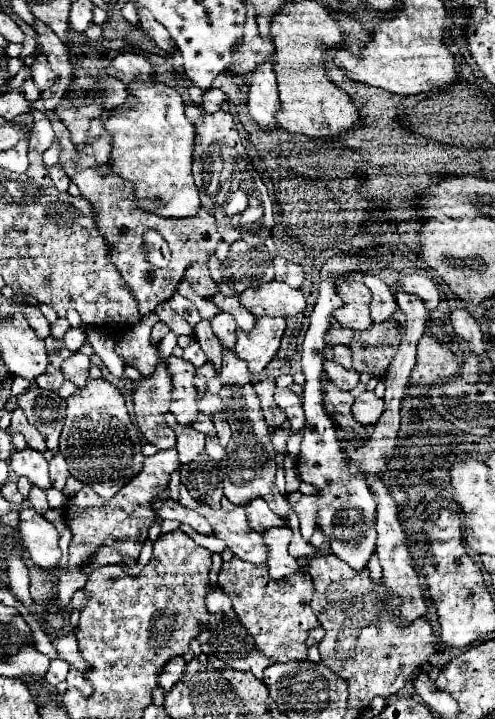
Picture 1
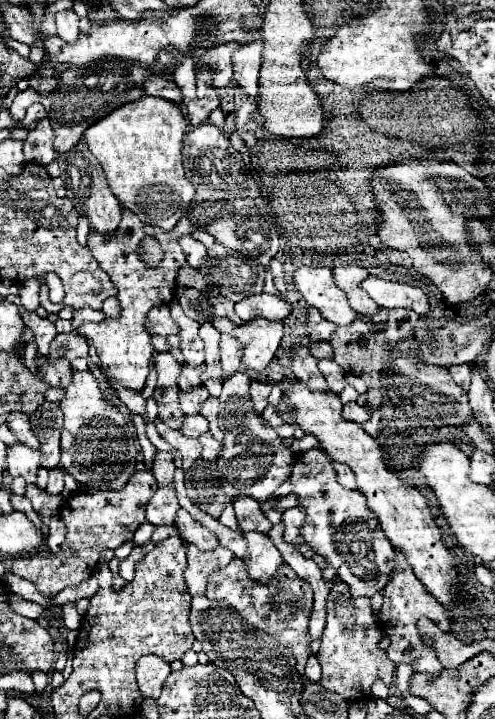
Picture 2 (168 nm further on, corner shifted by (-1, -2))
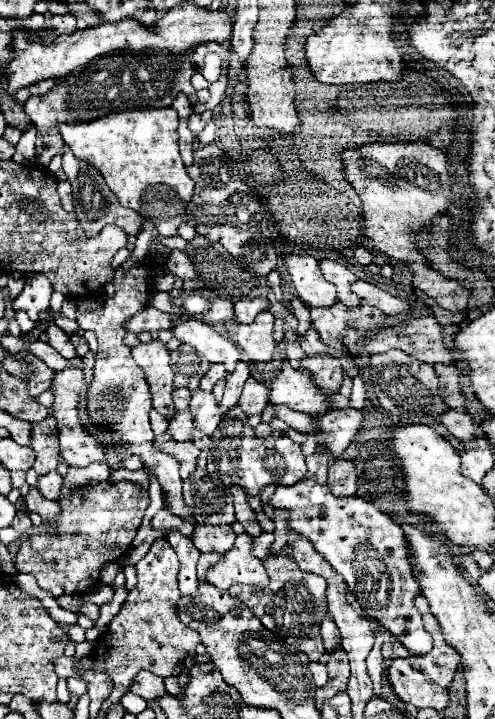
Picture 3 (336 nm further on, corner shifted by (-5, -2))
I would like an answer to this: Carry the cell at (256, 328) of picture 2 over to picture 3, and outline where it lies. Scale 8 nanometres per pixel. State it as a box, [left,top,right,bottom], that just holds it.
[224,310,276,362]

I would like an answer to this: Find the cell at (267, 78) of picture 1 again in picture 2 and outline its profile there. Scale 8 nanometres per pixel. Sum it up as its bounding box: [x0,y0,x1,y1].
[232,38,262,100]

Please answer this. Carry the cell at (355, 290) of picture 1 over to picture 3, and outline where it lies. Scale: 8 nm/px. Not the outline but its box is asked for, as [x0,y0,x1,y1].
[282,254,338,308]

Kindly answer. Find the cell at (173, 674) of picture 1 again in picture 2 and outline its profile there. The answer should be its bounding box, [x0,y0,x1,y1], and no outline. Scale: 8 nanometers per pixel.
[136,656,172,698]

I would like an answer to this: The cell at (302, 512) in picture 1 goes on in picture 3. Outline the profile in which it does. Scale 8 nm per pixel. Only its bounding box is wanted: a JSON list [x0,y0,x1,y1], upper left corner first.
[272,510,290,554]

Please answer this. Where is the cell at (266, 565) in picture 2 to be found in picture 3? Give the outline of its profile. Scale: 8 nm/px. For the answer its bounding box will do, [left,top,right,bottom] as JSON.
[204,534,268,590]

